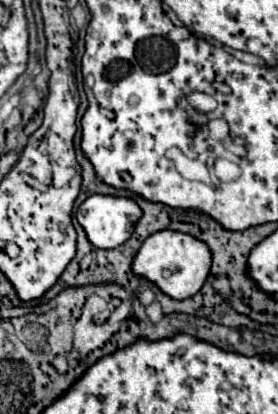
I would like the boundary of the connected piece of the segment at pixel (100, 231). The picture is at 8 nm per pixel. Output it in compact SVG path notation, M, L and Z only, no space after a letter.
M92 195L76 211L76 219L86 231L88 241L106 251L130 239L140 215L142 211L132 199L110 195Z

